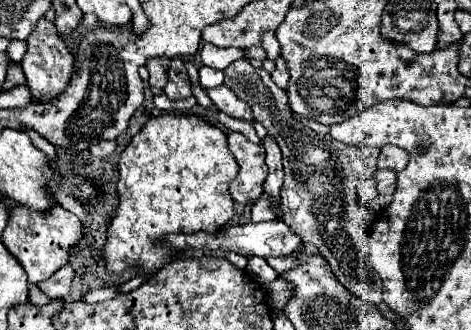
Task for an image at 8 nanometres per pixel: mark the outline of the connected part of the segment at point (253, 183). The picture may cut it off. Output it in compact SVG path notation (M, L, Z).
M229 132L227 138L229 150L239 164L239 174L229 184L229 194L239 204L255 204L263 194L263 182L267 178L265 152L261 152L261 144L251 144L239 132Z

